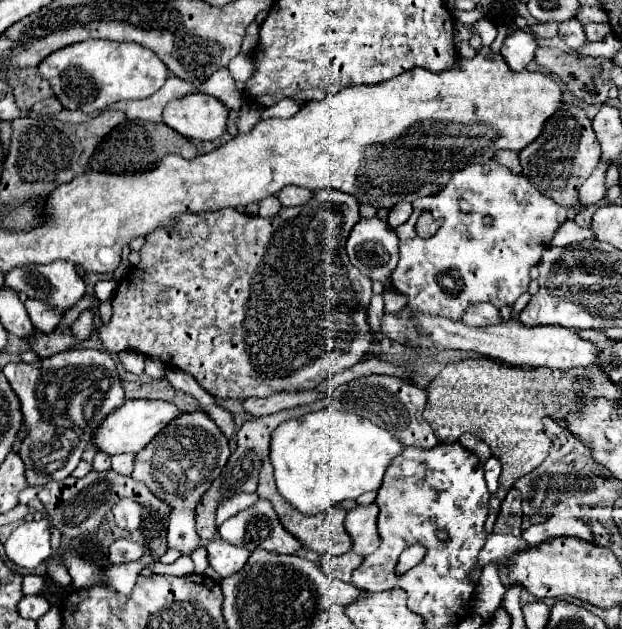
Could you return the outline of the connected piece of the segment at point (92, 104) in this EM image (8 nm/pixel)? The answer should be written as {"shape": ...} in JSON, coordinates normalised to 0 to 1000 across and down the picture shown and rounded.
{"shape":[[[135,64],[106,73],[80,86],[64,105],[64,121],[80,127],[90,156],[109,175],[129,178],[161,178],[170,169],[193,159],[238,156],[257,143],[273,121],[267,102],[251,83],[219,70],[219,67],[174,67],[174,64]]]}

